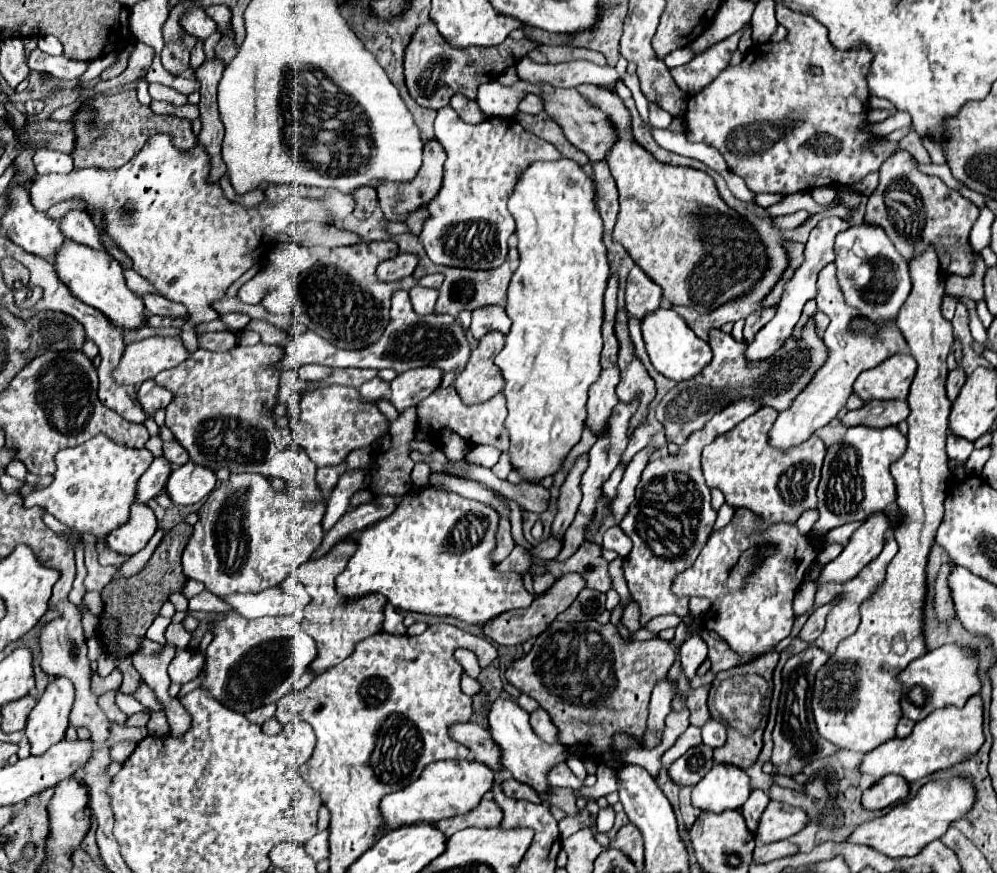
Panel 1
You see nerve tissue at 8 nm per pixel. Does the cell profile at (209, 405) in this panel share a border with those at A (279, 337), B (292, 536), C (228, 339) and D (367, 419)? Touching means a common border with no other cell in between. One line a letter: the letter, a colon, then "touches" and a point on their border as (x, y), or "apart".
A: touches (272, 344)
B: touches (250, 472)
C: touches (217, 351)
D: touches (304, 450)

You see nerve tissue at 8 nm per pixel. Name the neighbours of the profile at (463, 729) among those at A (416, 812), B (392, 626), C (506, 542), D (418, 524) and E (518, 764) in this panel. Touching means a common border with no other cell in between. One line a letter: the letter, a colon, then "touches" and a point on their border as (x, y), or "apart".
A: touches (484, 764)
B: apart
C: apart
D: apart
E: touches (495, 742)

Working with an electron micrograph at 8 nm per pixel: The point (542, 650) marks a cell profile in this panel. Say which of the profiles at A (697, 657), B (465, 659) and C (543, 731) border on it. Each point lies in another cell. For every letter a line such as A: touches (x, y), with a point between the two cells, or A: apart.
A: touches (684, 641)
B: apart
C: touches (552, 722)

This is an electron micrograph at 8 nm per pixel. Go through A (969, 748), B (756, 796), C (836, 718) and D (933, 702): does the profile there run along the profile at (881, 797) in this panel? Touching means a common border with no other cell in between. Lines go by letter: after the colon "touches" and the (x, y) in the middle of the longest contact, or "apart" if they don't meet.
A: touches (894, 774)
B: apart
C: apart
D: apart

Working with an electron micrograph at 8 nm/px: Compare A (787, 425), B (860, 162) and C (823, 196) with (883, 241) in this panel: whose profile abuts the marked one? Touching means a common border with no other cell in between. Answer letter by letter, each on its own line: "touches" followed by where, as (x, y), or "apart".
A: touches (842, 293)
B: apart
C: apart

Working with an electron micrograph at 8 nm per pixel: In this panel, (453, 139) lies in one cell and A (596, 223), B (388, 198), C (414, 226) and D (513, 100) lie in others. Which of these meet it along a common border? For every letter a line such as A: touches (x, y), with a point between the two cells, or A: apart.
A: touches (516, 181)
B: touches (443, 170)
C: touches (423, 220)
D: touches (499, 117)

